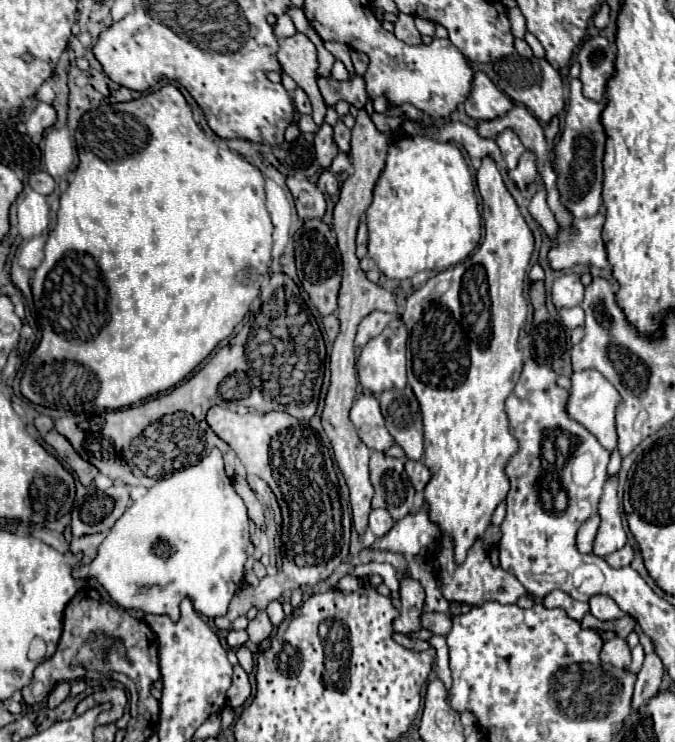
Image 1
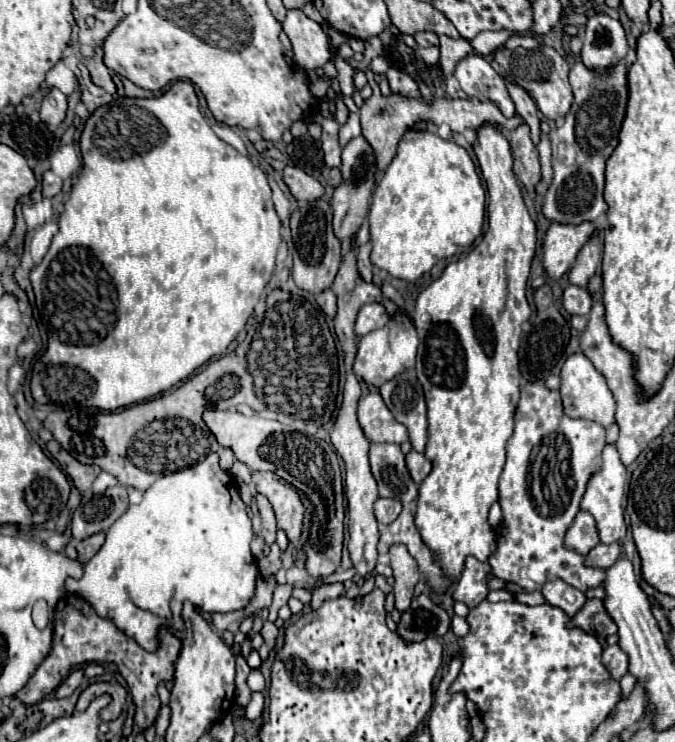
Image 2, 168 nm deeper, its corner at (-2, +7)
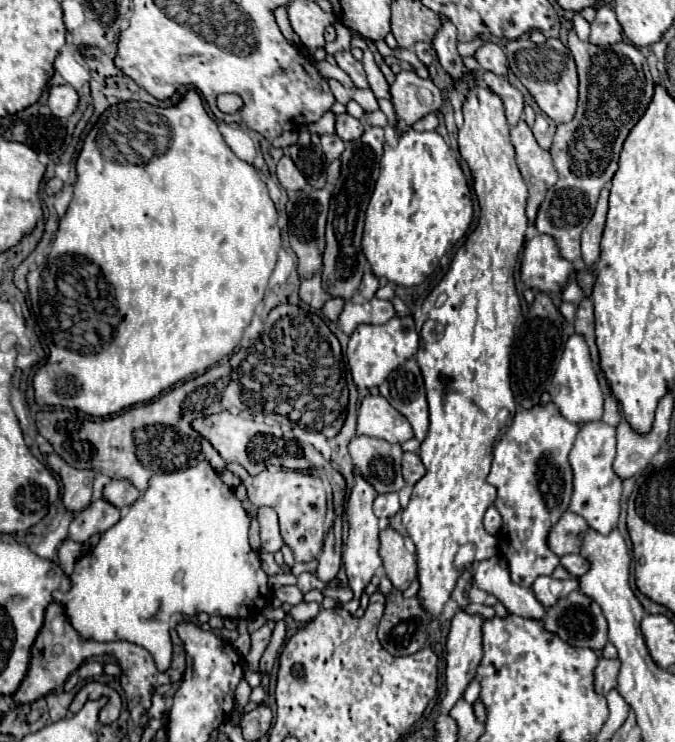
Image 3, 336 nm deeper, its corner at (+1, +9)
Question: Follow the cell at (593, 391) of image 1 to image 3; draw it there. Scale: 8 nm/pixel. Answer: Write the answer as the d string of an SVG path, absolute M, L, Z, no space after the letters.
M573 334L567 344L565 344L565 352L561 356L561 362L555 370L553 382L551 382L551 400L559 406L561 414L569 420L569 422L595 422L601 420L603 416L603 392L599 388L591 358L589 358L589 348L583 340L583 336Z

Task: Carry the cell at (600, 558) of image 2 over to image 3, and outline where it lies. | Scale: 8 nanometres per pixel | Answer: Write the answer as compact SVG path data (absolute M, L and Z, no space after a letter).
M567 554L567 556L561 558L561 566L567 568L567 572L573 574L573 576L583 576L589 570L591 564L581 554Z

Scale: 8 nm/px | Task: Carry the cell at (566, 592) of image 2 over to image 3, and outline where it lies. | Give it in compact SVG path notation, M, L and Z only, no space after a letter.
M539 576L533 584L537 600L547 608L557 600L561 600L563 596L569 596L577 588L579 588L577 580L555 580L553 576Z

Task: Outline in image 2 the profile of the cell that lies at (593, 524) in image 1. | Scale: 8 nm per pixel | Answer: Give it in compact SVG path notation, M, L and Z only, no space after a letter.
M578 512L572 526L566 532L566 538L564 538L566 548L574 550L578 554L588 554L598 542L600 542L600 538L598 538L594 518L586 512Z

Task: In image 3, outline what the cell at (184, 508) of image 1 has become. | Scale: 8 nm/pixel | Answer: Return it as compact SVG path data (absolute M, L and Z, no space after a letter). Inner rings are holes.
M199 462L197 466L187 468L187 470L177 470L177 472L171 472L171 474L159 474L159 476L153 476L153 478L149 480L149 488L147 488L147 490L145 490L145 492L129 506L127 516L123 516L113 528L109 528L109 530L101 536L99 544L97 544L89 554L85 554L85 556L81 556L81 558L77 560L75 570L73 570L73 574L71 574L71 590L69 590L69 592L55 592L53 598L59 600L59 602L65 606L65 610L67 610L67 614L69 614L69 618L71 618L73 628L75 628L83 638L97 640L97 642L127 640L127 642L139 644L141 648L145 648L145 650L155 658L157 668L159 668L161 672L165 672L172 661L173 644L169 636L169 618L171 618L175 612L187 614L187 616L207 612L209 616L221 616L221 618L233 618L233 620L239 620L239 618L251 618L251 616L255 616L255 614L259 612L259 604L261 604L261 610L267 606L267 598L271 596L271 590L269 590L269 584L267 584L267 574L265 574L265 572L261 570L261 566L259 566L261 560L259 560L257 552L253 552L251 546L249 546L249 540L247 540L249 524L251 524L251 520L249 520L249 516L247 516L243 504L235 498L233 488L229 488L227 484L221 482L219 474L211 468L211 464ZM147 576L165 576L165 578L167 578L167 580L165 580L165 596L161 598L159 614L157 614L153 620L141 618L141 614L139 614L139 610L135 608L135 604L129 600L129 596L125 596L127 590L129 590L129 586L125 586L125 578L143 578L143 580L139 580L139 582L145 584L145 582L147 582Z

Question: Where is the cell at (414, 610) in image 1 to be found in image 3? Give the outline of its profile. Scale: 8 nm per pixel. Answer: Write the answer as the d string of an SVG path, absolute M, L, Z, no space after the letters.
M393 528L381 532L379 556L383 558L383 568L393 582L393 588L407 590L407 586L417 578L417 562L403 544L403 536Z

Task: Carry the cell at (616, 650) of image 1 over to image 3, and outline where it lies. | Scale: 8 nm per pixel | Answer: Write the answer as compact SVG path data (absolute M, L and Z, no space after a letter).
M599 658L597 670L595 670L595 690L599 694L609 694L615 684L617 684L617 676L619 676L619 668L621 668L621 660L619 658Z

